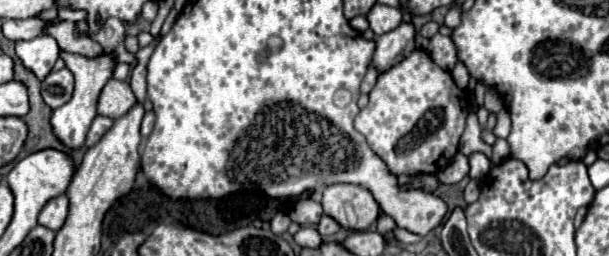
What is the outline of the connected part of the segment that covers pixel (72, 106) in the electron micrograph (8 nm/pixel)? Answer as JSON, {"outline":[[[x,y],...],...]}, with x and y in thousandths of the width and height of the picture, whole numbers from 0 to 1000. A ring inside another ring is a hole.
{"outline":[[[99,191],[99,223],[105,230],[108,262],[122,285],[122,309],[125,309],[125,340],[122,340],[122,371],[118,387],[89,426],[85,434],[85,457],[82,457],[82,480],[85,480],[85,512],[89,512],[89,535],[112,582],[118,590],[128,590],[138,574],[138,543],[141,543],[141,520],[144,520],[144,496],[151,480],[151,465],[158,457],[158,395],[161,395],[161,371],[167,355],[167,340],[174,332],[174,316],[184,301],[184,277],[187,277],[187,230],[184,215],[161,215],[154,230],[141,230],[135,215],[122,215],[122,207],[112,207],[112,199],[102,199]]]}

